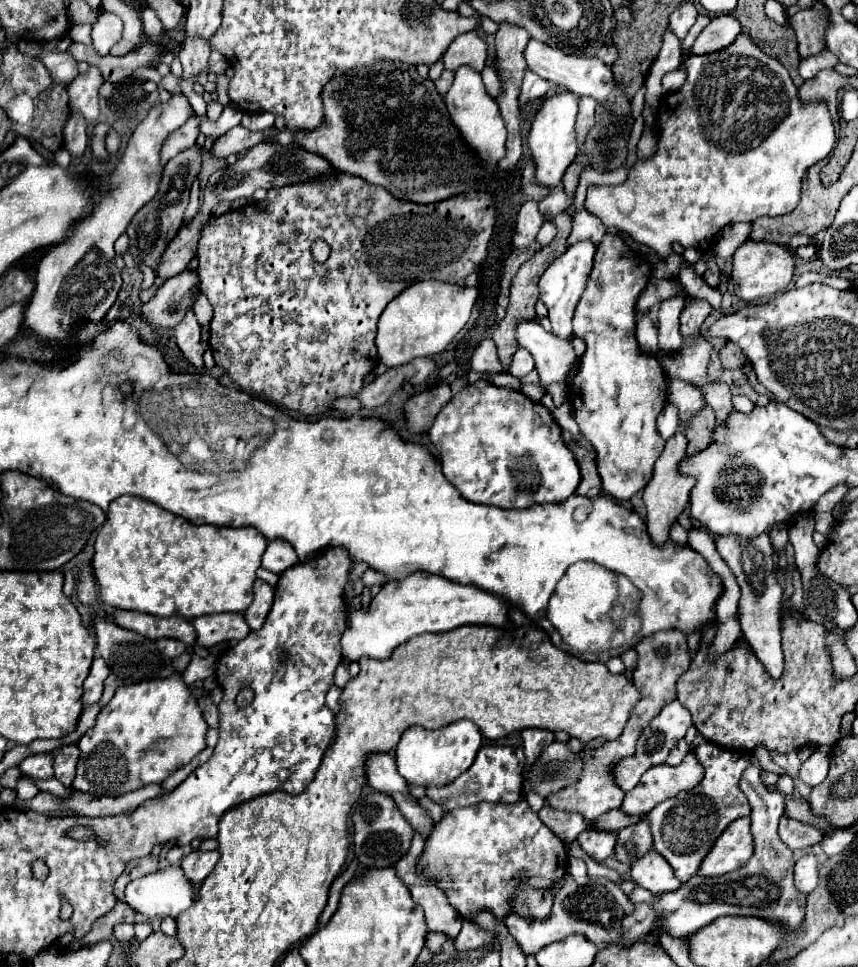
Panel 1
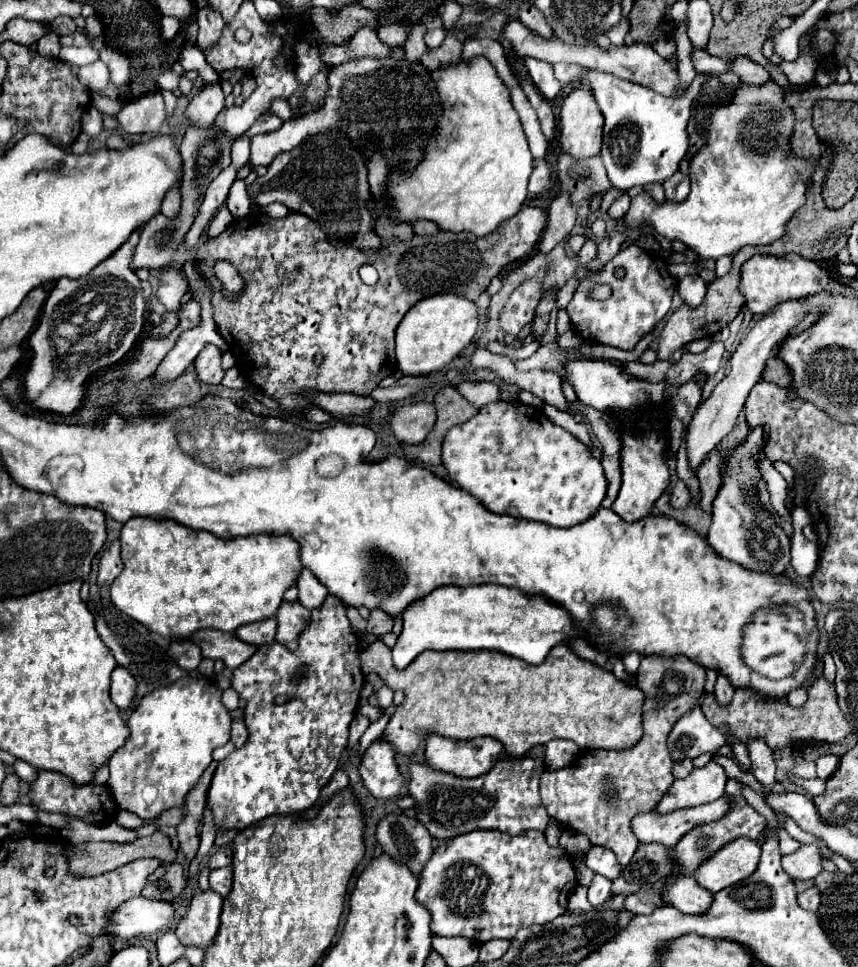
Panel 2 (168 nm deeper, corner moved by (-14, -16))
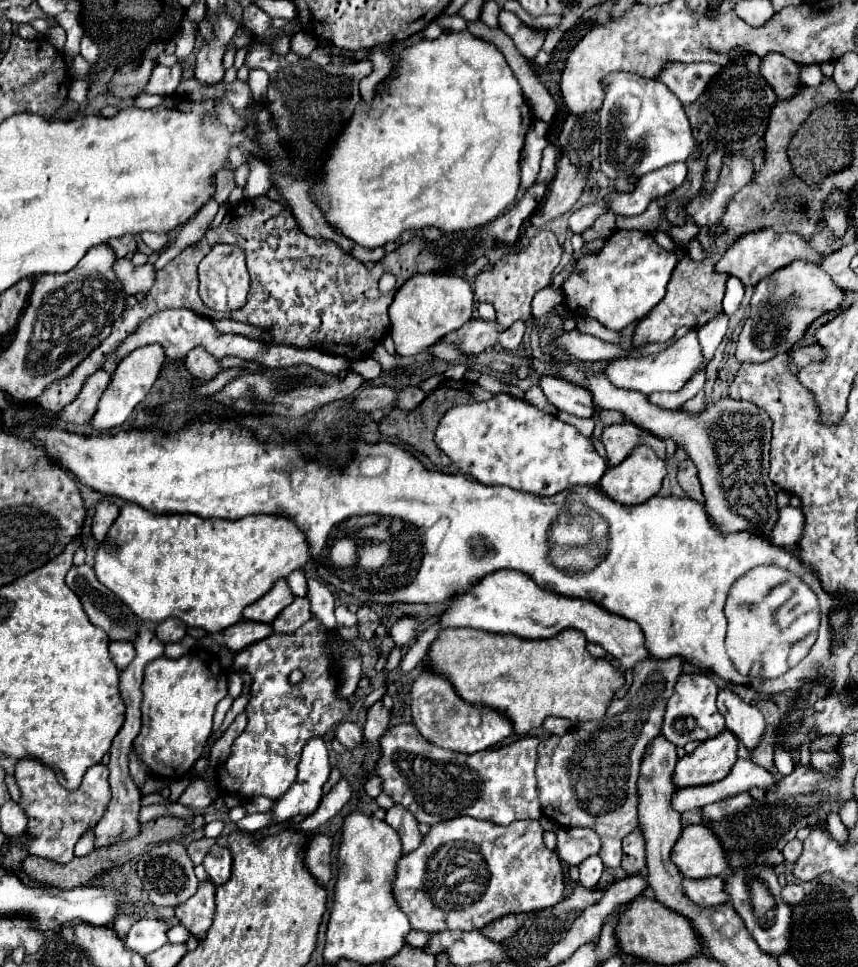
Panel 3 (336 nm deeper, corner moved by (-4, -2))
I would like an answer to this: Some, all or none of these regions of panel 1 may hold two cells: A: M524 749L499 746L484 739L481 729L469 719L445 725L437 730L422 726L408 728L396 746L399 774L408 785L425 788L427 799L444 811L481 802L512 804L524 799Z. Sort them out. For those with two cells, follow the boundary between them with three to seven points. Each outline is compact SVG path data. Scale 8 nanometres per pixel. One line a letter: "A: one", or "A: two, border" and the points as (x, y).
A: two, border (485, 740), (478, 748), (474, 760), (457, 777), (448, 783), (423, 786)

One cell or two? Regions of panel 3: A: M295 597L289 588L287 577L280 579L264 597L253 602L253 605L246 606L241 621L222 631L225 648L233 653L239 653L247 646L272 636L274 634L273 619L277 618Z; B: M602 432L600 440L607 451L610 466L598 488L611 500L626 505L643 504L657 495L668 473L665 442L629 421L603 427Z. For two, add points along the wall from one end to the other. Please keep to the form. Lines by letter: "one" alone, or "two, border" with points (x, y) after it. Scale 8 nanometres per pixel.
A: two, border (243, 619), (252, 619), (271, 624)
B: two, border (665, 461), (649, 447), (638, 444), (619, 463), (609, 467)

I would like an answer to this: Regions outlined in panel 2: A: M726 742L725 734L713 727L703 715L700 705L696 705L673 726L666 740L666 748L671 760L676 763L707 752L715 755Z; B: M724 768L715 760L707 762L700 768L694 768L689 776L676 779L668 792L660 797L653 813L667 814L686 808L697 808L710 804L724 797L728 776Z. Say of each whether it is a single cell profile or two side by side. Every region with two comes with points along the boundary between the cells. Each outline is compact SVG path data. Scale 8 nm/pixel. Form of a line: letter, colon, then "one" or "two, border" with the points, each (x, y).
A: one
B: one

